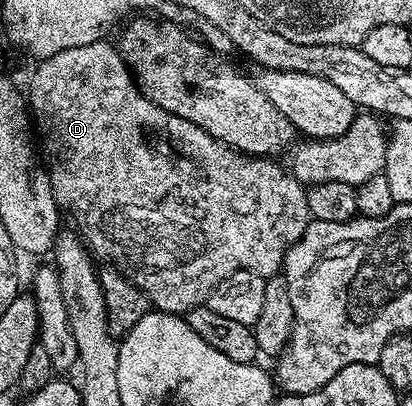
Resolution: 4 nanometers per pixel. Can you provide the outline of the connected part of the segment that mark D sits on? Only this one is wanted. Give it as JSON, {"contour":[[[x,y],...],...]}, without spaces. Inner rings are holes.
{"contour":[[[101,39],[88,46],[72,46],[72,50],[60,50],[60,54],[52,54],[46,60],[38,60],[38,69],[30,76],[30,92],[28,91],[28,108],[32,113],[37,135],[38,132],[42,135],[40,148],[44,153],[44,164],[48,169],[52,194],[63,213],[71,212],[74,215],[73,227],[90,255],[103,265],[117,268],[150,299],[151,305],[157,311],[175,314],[185,314],[193,308],[205,305],[212,290],[216,290],[216,286],[220,286],[224,278],[237,272],[251,272],[267,278],[279,275],[282,272],[282,263],[286,261],[286,251],[302,237],[312,219],[308,210],[307,189],[290,175],[285,167],[277,168],[274,165],[277,163],[263,162],[253,156],[236,152],[226,144],[213,140],[207,132],[200,130],[200,126],[168,114],[163,108],[153,104],[135,84],[133,76],[130,75],[130,67],[122,60],[117,47],[113,43],[106,43],[105,39]],[[153,132],[159,132],[184,159],[190,160],[190,164],[177,164],[172,157],[161,156],[146,137]]]}

